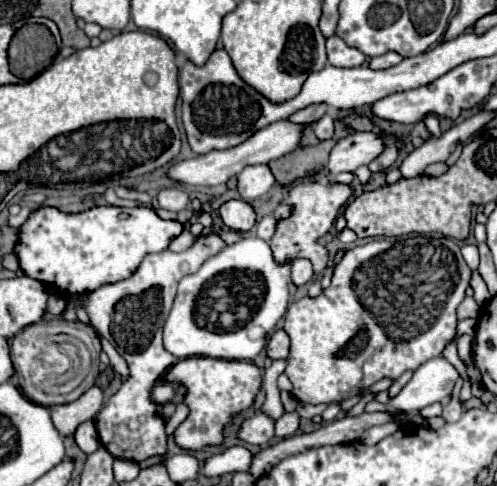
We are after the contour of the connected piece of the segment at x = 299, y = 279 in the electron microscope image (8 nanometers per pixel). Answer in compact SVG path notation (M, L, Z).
M299 258L293 262L293 270L291 270L291 282L295 286L303 286L307 284L311 278L313 278L313 268L311 268L311 262L307 258Z

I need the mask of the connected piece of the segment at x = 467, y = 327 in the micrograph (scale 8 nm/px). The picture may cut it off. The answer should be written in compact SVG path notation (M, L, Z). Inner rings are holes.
M465 318L465 320L459 320L459 326L457 326L457 336L461 334L475 334L477 330L477 324L479 324L479 318Z

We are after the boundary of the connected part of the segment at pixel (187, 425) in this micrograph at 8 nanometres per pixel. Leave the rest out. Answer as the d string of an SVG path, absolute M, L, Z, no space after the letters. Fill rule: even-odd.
M191 356L183 358L173 364L163 382L167 384L181 384L185 388L185 406L189 408L189 416L177 426L173 432L175 444L183 450L197 452L205 446L221 446L225 442L223 430L231 422L231 418L255 402L255 396L261 388L261 372L253 362L245 360L219 360L219 358L205 358L205 356Z

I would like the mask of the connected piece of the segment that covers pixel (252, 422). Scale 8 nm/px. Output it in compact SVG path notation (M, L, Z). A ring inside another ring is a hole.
M259 412L253 418L243 422L239 438L243 438L245 442L251 442L251 444L267 444L275 436L273 426L275 426L275 420L271 420L267 414Z

